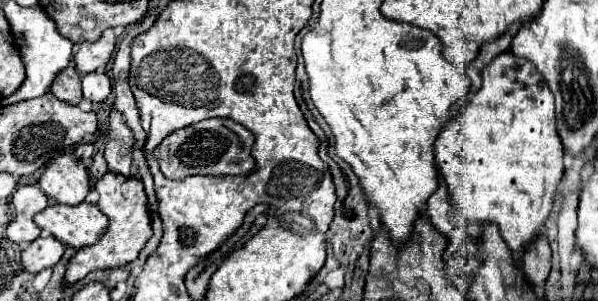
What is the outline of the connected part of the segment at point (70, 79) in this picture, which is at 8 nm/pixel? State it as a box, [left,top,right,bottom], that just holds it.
[51,65,83,105]

